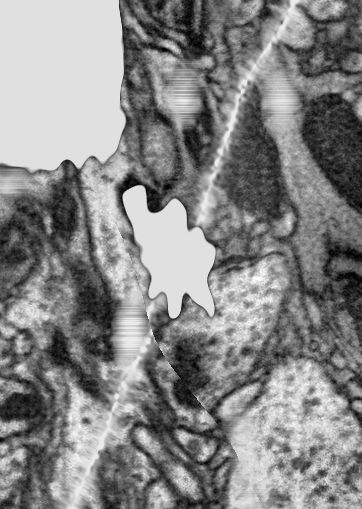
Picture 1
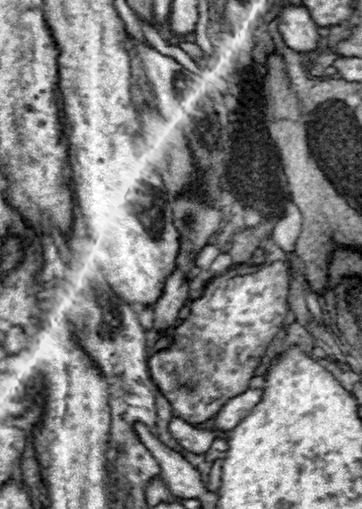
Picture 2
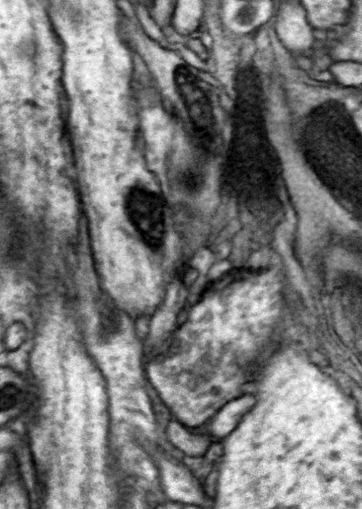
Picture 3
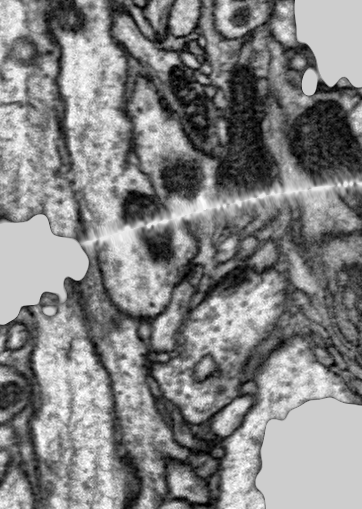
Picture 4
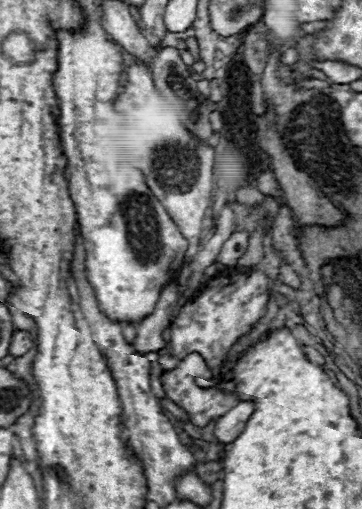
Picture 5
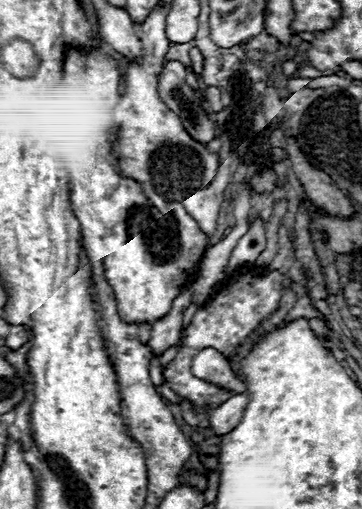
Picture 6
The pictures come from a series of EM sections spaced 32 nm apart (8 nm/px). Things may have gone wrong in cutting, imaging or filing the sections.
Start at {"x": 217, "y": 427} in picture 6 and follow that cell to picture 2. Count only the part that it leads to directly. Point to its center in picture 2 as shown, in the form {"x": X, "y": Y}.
{"x": 234, "y": 411}

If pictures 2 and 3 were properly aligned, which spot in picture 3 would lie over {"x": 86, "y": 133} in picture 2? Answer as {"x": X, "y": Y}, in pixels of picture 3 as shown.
{"x": 88, "y": 129}

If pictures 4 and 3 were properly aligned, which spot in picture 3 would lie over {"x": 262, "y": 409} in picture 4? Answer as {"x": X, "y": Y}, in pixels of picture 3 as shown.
{"x": 258, "y": 410}

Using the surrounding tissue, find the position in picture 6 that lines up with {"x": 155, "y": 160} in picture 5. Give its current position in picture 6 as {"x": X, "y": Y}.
{"x": 156, "y": 170}

